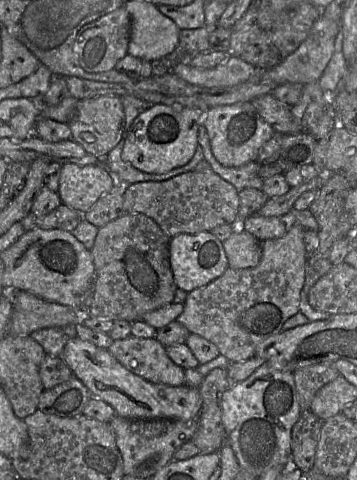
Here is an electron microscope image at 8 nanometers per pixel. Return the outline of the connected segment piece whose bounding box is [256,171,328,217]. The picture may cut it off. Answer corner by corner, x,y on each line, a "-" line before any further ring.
323,171
320,177
316,177
308,183
291,187
286,194
269,197
256,215
261,217
281,217
287,214
294,208
294,203
301,194
311,190
318,190
326,180
327,174
326,171

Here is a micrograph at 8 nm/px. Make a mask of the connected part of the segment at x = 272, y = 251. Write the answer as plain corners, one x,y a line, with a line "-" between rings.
292,226
283,237
261,242
261,249
261,261
256,267
228,268
207,285
188,292
183,311
176,320
191,334
199,335
216,345
220,354
230,363
256,358
257,347
266,339
285,331
282,329
284,322
300,311
300,294
306,278
309,256
304,242
304,228

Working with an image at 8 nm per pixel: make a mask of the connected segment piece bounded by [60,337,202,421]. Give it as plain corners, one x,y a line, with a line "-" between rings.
78,337
67,341
60,358
70,368
72,374
89,389
94,398
111,405
120,417
187,421
198,418
201,412
202,396
199,388
151,383
122,366
107,349

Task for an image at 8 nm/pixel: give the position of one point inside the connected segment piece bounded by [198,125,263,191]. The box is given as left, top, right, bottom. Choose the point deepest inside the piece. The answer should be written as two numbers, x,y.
245,176

